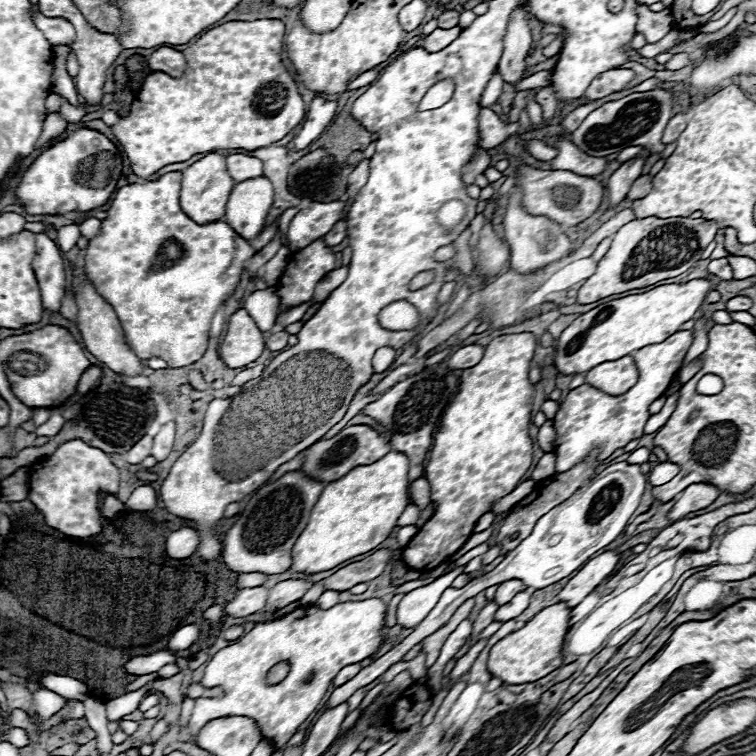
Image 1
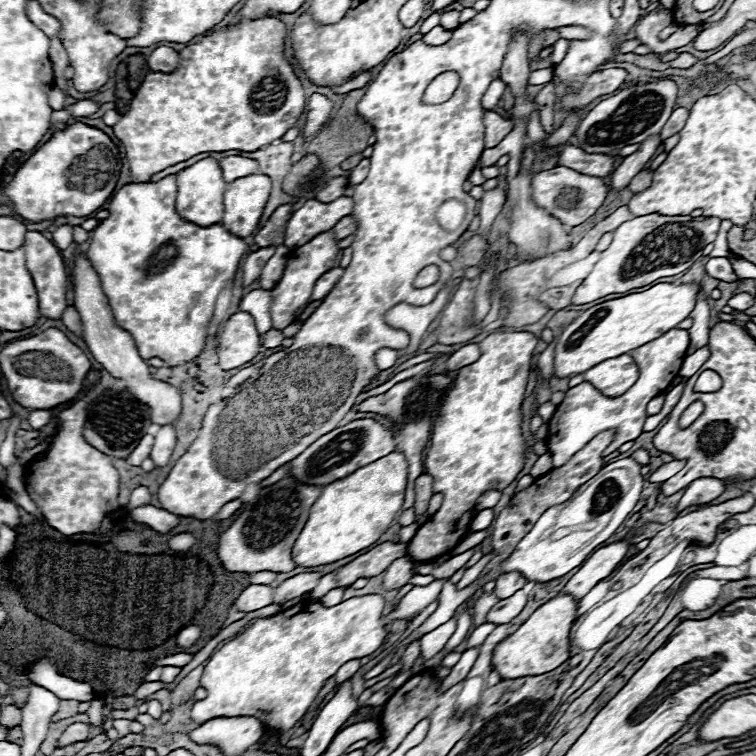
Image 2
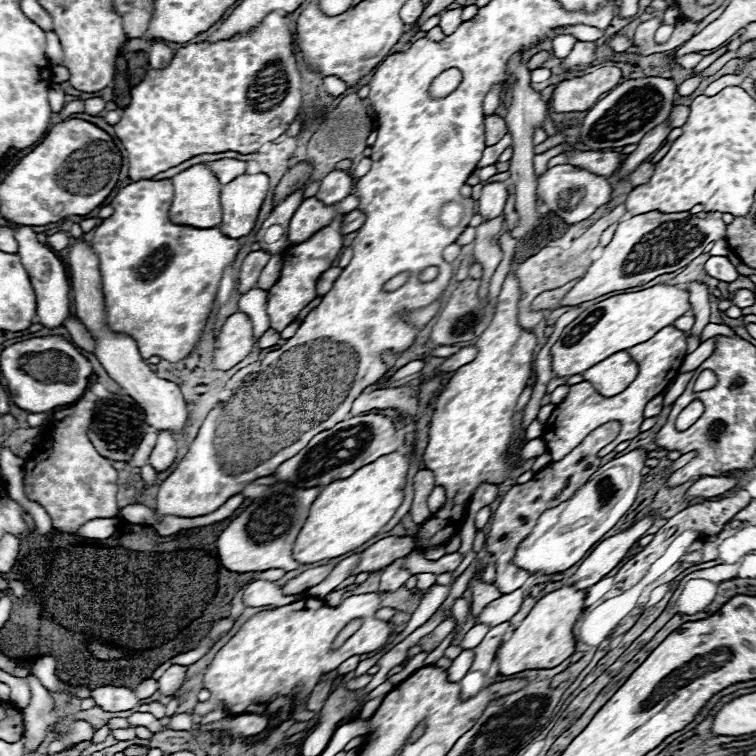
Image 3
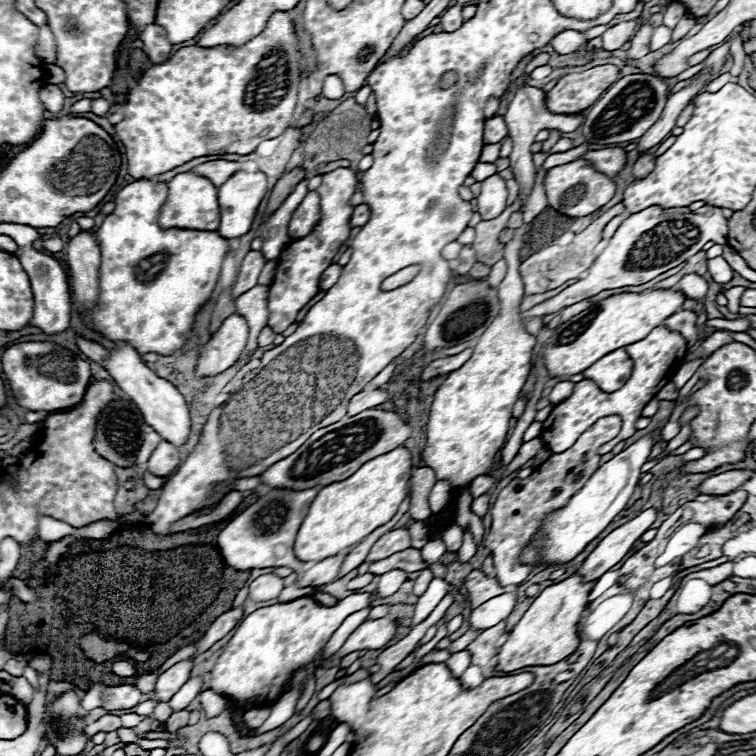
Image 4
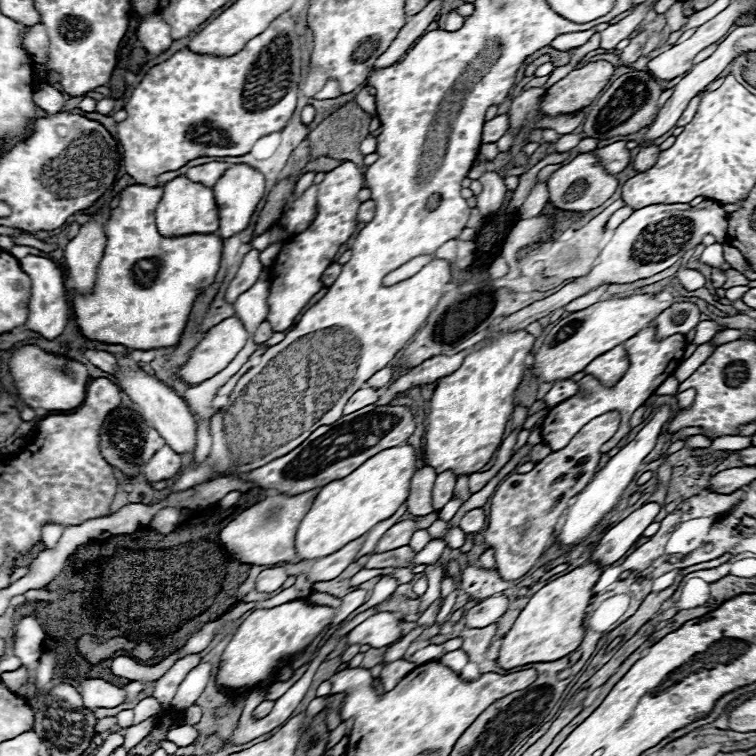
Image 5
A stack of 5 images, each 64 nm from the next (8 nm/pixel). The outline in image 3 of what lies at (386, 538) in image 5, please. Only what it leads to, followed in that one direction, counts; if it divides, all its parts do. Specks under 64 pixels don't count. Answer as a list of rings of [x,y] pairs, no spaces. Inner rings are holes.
[[[388,536],[388,538],[376,542],[374,546],[370,546],[368,550],[362,552],[358,566],[350,572],[350,576],[358,576],[360,572],[368,572],[368,574],[378,572],[384,566],[390,566],[396,558],[408,556],[412,550],[414,550],[414,538]]]

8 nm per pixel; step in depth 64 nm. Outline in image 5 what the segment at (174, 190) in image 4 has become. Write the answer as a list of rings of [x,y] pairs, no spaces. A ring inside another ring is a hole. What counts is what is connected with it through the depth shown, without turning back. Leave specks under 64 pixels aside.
[[[176,176],[164,186],[164,196],[156,208],[158,232],[164,236],[184,236],[184,234],[210,234],[218,230],[218,206],[210,186],[202,182],[192,182],[186,176]]]

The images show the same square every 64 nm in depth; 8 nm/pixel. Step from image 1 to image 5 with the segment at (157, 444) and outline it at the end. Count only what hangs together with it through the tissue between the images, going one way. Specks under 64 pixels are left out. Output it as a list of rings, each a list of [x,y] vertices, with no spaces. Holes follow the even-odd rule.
[[[164,444],[152,458],[150,462],[144,466],[144,476],[148,482],[158,482],[164,478],[172,478],[178,474],[178,470],[182,468],[182,460],[180,454],[176,454],[168,444]]]

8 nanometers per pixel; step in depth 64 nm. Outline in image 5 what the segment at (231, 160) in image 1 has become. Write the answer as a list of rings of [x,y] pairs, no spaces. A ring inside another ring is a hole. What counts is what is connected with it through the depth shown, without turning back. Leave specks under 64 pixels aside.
[[[210,162],[210,164],[200,164],[200,166],[194,166],[186,172],[186,176],[190,180],[196,180],[196,182],[202,182],[202,184],[208,184],[208,186],[214,186],[220,176],[224,176],[224,172],[230,168],[232,164],[226,164],[226,162]]]

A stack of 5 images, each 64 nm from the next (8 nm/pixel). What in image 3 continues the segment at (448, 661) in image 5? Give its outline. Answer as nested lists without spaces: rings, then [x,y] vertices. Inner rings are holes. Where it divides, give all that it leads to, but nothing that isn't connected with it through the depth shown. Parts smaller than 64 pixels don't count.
[[[464,650],[464,652],[452,662],[452,666],[448,668],[450,682],[458,682],[460,676],[464,676],[464,674],[470,670],[472,662],[474,662],[474,650]]]

